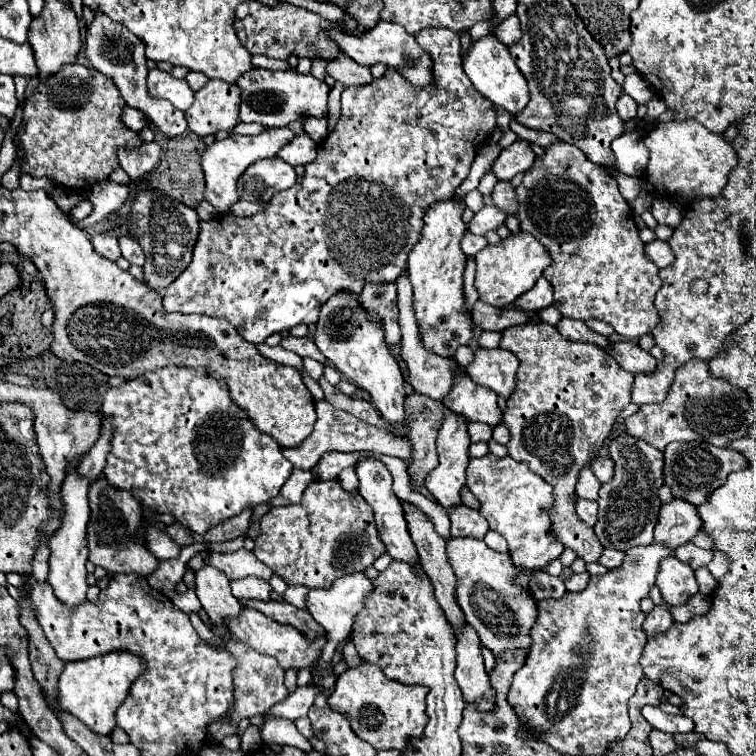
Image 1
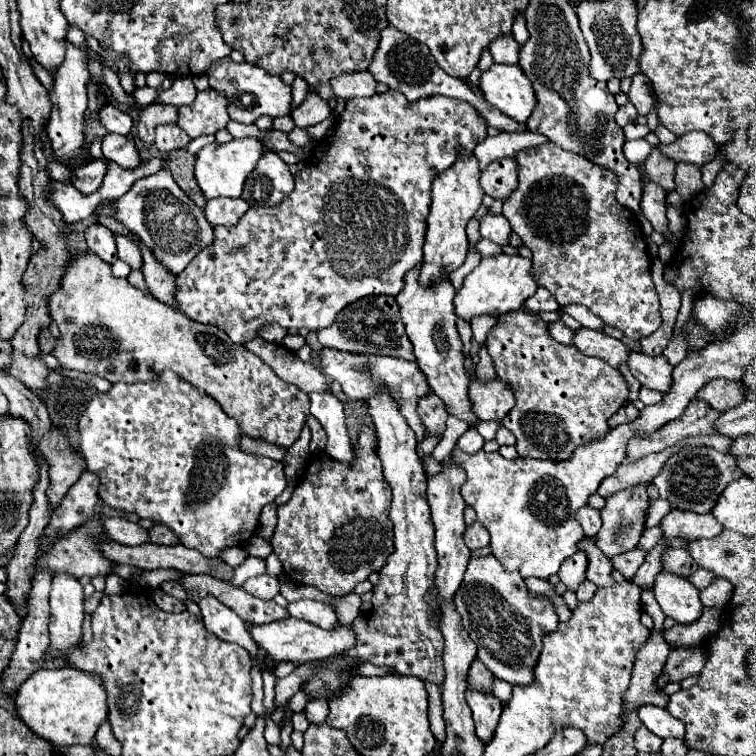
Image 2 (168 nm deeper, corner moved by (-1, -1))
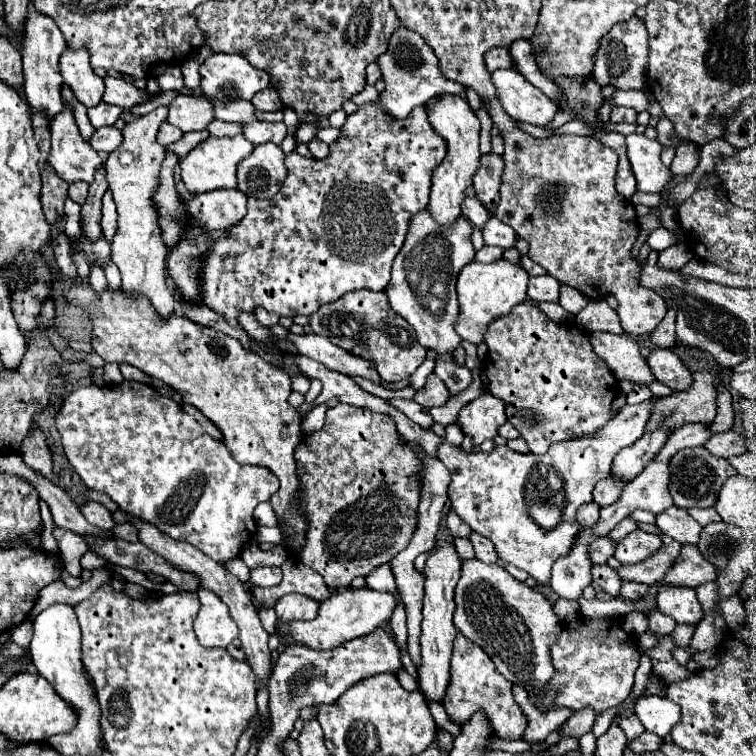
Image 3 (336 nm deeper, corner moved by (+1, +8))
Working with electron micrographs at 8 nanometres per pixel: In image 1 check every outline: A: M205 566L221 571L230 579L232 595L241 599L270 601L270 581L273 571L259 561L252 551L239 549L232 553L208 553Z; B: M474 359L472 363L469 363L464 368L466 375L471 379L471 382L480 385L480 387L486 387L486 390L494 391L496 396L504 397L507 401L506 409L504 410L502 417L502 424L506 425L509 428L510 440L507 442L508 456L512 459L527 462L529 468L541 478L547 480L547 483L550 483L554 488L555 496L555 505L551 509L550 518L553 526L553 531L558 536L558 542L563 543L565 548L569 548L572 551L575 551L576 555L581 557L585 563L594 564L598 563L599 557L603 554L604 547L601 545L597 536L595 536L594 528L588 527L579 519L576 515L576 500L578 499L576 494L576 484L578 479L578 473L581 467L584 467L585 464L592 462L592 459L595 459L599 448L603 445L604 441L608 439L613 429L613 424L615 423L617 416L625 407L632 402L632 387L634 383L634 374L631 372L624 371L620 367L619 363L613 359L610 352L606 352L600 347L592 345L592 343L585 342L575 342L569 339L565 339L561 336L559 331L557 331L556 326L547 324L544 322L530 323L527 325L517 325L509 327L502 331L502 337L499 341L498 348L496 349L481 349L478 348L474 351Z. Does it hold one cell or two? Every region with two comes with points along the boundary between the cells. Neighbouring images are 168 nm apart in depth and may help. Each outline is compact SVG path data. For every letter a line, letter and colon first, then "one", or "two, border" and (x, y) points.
A: two, border (230, 580), (252, 575), (262, 578), (267, 582)
B: two, border (498, 348), (508, 350), (517, 360), (515, 388), (506, 399)

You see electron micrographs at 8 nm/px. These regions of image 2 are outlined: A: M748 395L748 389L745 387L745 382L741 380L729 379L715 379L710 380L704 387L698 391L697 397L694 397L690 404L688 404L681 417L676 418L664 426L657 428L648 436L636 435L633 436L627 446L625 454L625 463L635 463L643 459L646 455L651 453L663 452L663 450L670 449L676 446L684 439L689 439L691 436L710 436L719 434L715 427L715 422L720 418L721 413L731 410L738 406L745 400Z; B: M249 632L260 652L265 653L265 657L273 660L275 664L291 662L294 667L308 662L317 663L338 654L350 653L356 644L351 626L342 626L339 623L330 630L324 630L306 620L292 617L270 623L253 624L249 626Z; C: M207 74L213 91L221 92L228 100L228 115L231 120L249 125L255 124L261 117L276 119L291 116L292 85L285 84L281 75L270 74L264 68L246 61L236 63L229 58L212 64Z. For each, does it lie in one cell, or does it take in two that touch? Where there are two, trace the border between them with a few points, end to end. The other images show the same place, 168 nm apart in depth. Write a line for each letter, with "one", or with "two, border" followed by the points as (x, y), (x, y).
A: two, border (696, 398), (704, 400), (713, 409), (721, 412)
B: one
C: one

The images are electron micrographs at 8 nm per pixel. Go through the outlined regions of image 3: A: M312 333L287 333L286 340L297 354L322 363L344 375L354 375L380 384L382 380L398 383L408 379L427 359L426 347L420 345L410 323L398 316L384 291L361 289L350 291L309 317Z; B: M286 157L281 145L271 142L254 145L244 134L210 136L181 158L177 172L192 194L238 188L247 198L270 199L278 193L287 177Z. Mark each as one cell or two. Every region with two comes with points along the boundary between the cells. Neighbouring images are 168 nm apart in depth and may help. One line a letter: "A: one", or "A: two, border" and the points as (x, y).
A: two, border (312, 332), (321, 334), (351, 354), (370, 359), (381, 380)
B: two, border (255, 145), (236, 166), (237, 187)

